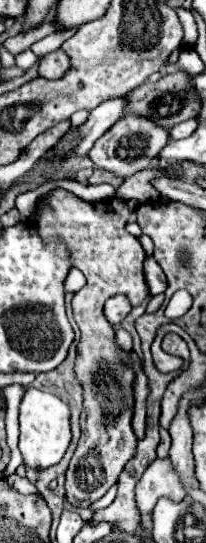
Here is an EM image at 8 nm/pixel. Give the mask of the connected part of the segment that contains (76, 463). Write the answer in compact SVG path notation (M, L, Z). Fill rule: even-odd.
M58 188L48 194L48 204L50 208L42 208L36 216L40 238L46 244L64 242L70 264L86 276L86 286L72 298L74 320L82 332L74 370L84 388L84 410L80 418L82 438L66 470L66 498L72 506L88 508L118 480L124 464L136 452L136 436L130 426L134 372L128 352L122 352L114 344L114 328L104 318L102 306L116 294L128 296L132 306L138 306L150 294L144 280L146 254L138 238L126 232L130 210L124 200L108 198L92 204Z

